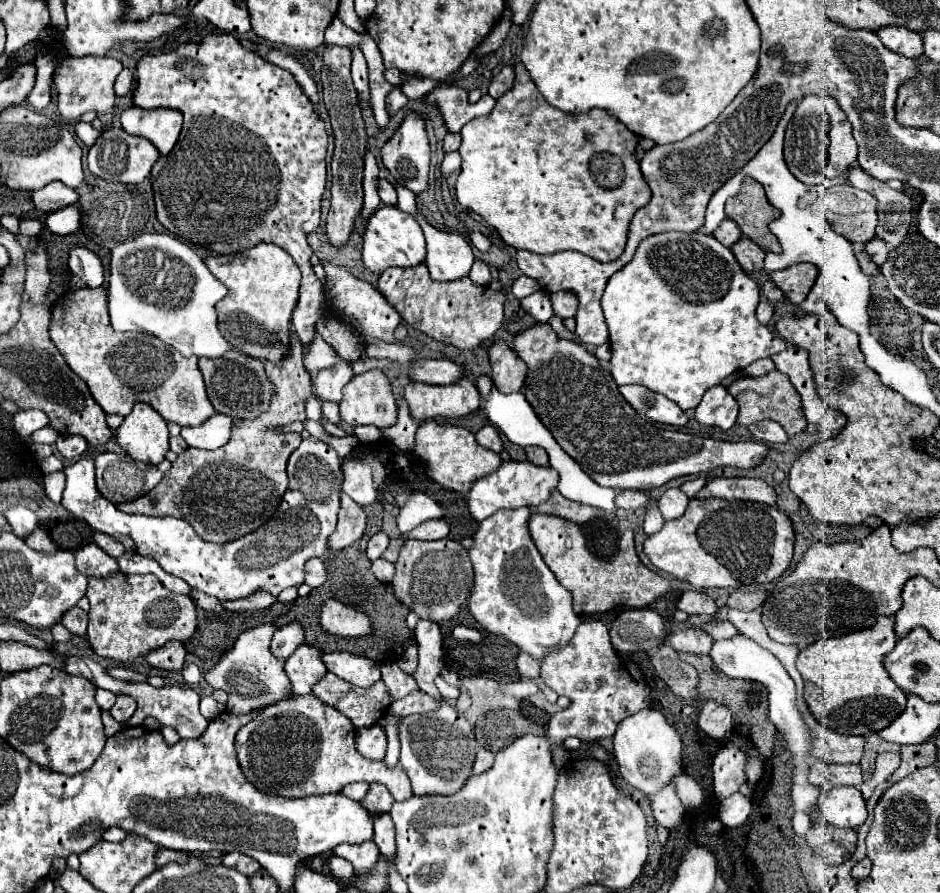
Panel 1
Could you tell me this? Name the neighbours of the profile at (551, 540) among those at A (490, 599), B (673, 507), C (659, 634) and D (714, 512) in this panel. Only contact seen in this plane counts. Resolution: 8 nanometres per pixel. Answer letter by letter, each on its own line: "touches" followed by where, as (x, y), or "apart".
A: touches (550, 569)
B: apart
C: touches (639, 607)
D: touches (663, 573)

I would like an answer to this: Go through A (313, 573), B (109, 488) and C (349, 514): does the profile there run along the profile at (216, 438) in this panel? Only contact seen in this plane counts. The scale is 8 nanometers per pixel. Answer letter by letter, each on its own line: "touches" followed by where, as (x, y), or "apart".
A: apart
B: apart
C: apart

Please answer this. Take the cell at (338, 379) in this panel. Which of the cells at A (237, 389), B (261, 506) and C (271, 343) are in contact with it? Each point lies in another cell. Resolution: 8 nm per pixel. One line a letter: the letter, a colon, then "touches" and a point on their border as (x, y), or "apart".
A: apart
B: touches (311, 384)
C: apart

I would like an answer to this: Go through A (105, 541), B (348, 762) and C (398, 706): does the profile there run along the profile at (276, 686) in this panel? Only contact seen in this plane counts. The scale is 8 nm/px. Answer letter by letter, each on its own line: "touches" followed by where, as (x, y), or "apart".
A: apart
B: touches (274, 703)
C: apart

